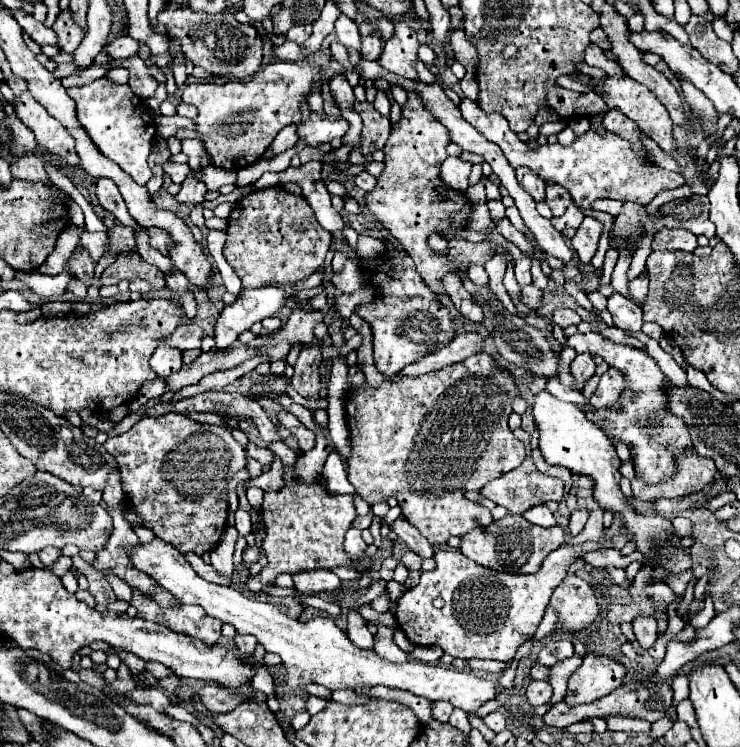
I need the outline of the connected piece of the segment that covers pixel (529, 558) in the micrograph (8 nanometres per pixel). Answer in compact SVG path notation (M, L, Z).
M508 513L504 519L492 521L484 529L474 529L472 533L462 535L460 539L462 539L460 553L464 553L468 559L476 561L482 567L502 571L502 573L536 573L544 557L566 541L566 531L560 525L552 529L544 529L544 527L532 525L522 515Z

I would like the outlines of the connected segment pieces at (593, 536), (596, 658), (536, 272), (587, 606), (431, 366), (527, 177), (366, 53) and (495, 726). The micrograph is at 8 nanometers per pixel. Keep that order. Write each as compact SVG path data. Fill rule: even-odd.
M592 509L590 511L590 519L586 523L586 529L580 535L570 537L568 545L582 545L586 541L600 541L602 531L604 531L604 527L602 527L602 511L600 509Z
M588 653L584 657L584 663L572 673L564 701L568 705L580 705L606 697L622 685L624 675L626 667L622 663L612 661L606 655Z
M532 259L531 275L533 285L535 285L539 289L544 289L547 287L549 278L544 275L536 259Z
M566 577L554 591L554 599L550 599L550 603L556 607L560 627L566 633L586 629L598 617L594 589L580 577Z
M462 333L458 337L454 337L452 343L448 343L446 347L442 347L436 353L430 353L410 365L404 367L404 371L400 371L396 375L396 379L400 377L420 377L424 373L432 373L432 371L440 371L448 365L456 365L460 361L464 361L466 357L474 355L480 351L480 347L484 345L484 339L478 333Z
M518 167L516 169L516 177L518 177L518 183L532 195L534 201L544 201L544 187L546 187L546 183L536 173L532 173L530 169Z
M374 33L374 35L368 35L368 37L362 37L360 39L362 43L362 59L366 61L378 61L380 59L380 53L382 53L382 43L380 43L380 35Z
M494 711L494 713L486 715L486 717L484 717L484 723L486 723L492 731L502 731L502 729L506 729L506 719L504 719L504 715L502 715L500 711Z

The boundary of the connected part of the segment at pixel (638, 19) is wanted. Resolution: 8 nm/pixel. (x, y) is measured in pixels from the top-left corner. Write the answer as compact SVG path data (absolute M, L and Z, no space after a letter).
M633 2L628 3L628 5L635 10L635 14L627 21L628 29L634 33L640 33L643 31L644 26L643 15Z

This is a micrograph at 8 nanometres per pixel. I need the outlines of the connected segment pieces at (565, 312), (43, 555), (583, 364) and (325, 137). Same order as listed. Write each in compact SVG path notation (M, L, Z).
M558 309L556 313L554 313L554 323L558 325L558 327L562 327L562 329L566 329L566 327L570 327L570 325L578 325L582 319L580 319L580 315L576 313L576 311L570 311L570 309Z
M48 547L48 549L42 549L38 555L40 555L40 561L42 561L46 567L50 567L52 563L58 561L58 557L62 555L62 551L56 549L56 547Z
M582 353L578 355L572 365L570 365L570 371L572 371L572 377L574 377L574 389L576 391L582 391L586 381L594 375L594 361L592 361L592 355L590 353Z
M310 113L310 119L298 125L298 135L308 145L316 147L318 143L326 143L326 141L332 141L332 139L342 139L346 129L348 129L346 119L334 119L330 115L320 119L316 113Z

